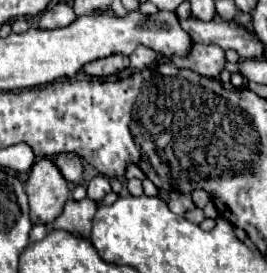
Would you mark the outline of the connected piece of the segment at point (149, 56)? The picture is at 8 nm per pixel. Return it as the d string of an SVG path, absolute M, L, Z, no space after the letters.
M147 46L135 48L135 52L129 58L131 58L131 68L137 68L137 70L151 68L157 62L157 54L151 48L147 48Z

